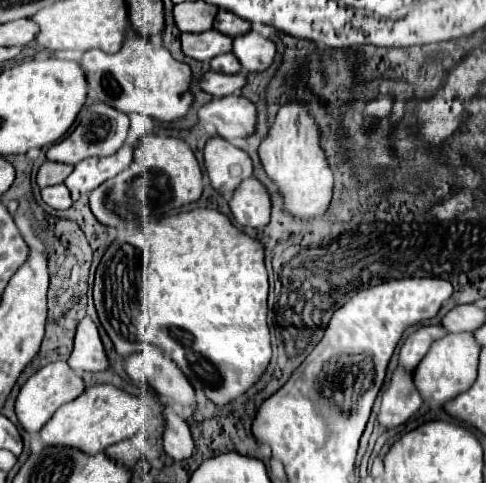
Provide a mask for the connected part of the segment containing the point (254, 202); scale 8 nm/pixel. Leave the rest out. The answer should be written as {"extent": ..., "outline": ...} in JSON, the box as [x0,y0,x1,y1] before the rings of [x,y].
{"extent":[229,177,271,229],"outline":[[[249,177],[235,189],[229,207],[239,225],[263,229],[271,217],[271,195],[259,179]]]}

